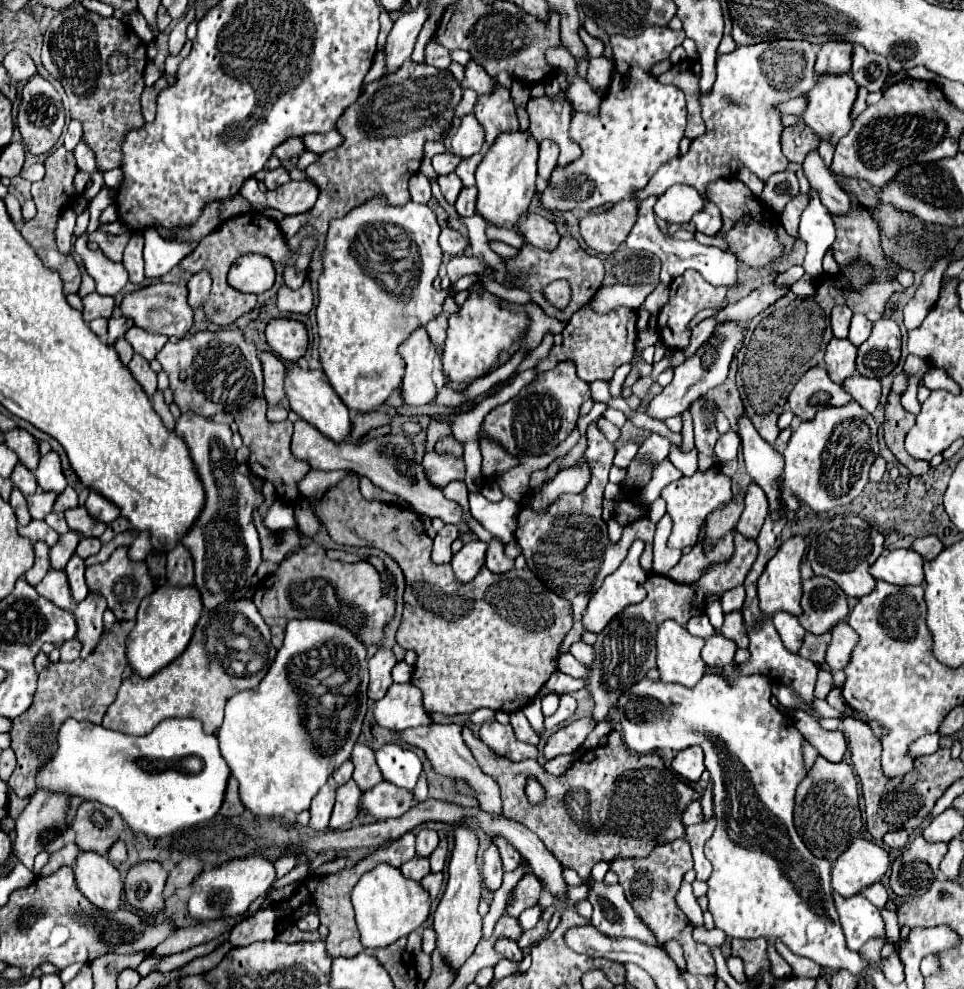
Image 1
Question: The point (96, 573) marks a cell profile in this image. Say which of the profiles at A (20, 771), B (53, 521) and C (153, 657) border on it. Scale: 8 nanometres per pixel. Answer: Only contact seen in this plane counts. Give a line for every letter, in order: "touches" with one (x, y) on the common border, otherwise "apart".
A: touches (125, 620)
B: apart
C: touches (141, 602)

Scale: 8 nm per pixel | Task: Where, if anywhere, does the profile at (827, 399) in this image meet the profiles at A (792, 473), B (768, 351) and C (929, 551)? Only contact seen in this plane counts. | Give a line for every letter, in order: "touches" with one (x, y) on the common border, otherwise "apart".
A: touches (825, 406)
B: touches (799, 378)
C: apart

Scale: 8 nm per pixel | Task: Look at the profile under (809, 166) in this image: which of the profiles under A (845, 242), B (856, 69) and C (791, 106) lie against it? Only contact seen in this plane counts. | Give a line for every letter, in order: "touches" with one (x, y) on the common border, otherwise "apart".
A: touches (848, 209)
B: apart
C: apart

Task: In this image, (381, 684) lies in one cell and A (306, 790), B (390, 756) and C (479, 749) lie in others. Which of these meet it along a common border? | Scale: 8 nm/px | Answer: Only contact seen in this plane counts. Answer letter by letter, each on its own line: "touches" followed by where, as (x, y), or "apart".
A: touches (368, 681)
B: apart
C: apart

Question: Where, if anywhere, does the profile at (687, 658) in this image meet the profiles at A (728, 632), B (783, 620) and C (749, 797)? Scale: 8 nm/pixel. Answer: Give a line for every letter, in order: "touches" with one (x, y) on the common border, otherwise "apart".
A: apart
B: apart
C: touches (680, 683)

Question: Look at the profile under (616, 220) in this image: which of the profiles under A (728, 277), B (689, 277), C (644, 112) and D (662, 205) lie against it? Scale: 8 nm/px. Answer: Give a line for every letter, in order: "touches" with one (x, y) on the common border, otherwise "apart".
A: touches (632, 225)
B: apart
C: touches (624, 199)
D: apart

